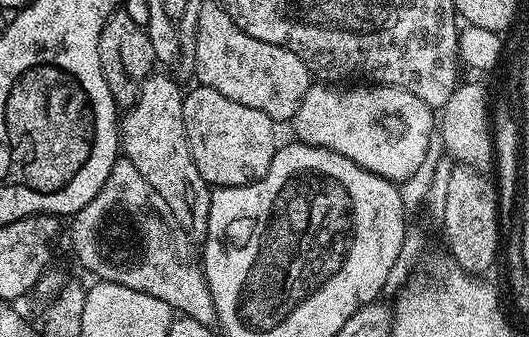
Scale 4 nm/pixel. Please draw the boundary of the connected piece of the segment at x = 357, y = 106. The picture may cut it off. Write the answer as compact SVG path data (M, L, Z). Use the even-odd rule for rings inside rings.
M381 83L352 86L313 84L293 119L295 136L306 145L336 150L384 179L395 183L406 181L420 167L424 155L431 152L430 133L432 137L436 129L435 114L412 91Z

